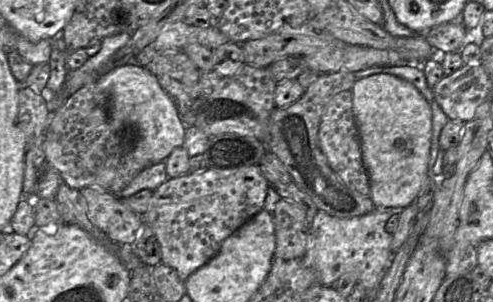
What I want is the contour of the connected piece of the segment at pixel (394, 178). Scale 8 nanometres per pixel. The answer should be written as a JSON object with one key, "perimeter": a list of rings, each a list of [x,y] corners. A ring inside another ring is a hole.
{"perimeter":[[[387,74],[358,80],[351,92],[370,197],[375,207],[406,208],[416,200],[428,178],[432,138],[430,105],[410,82]]]}

